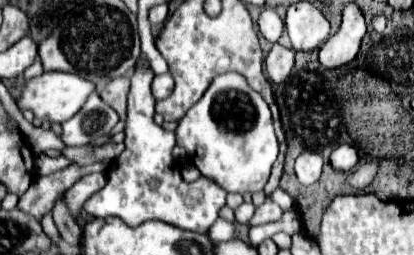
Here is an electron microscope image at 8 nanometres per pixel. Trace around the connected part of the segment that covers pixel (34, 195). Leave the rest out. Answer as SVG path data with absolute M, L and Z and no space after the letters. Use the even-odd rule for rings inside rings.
M95 161L93 165L69 165L63 171L45 175L45 177L37 177L33 181L33 185L25 191L25 195L21 195L19 205L21 209L29 209L29 213L35 213L35 217L45 215L55 203L57 199L75 183L79 181L83 175L89 173L97 173L97 171L105 171L109 161Z

